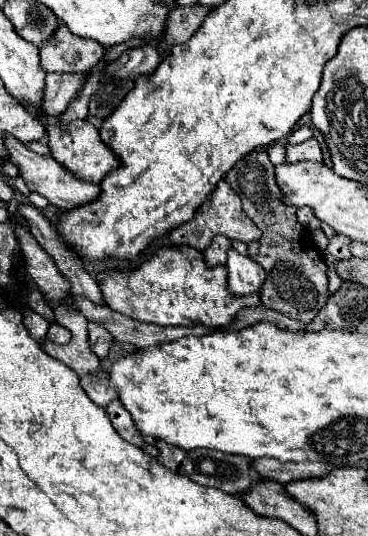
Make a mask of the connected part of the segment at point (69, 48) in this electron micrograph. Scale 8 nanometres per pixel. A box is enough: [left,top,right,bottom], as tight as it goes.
[39,23,107,73]

